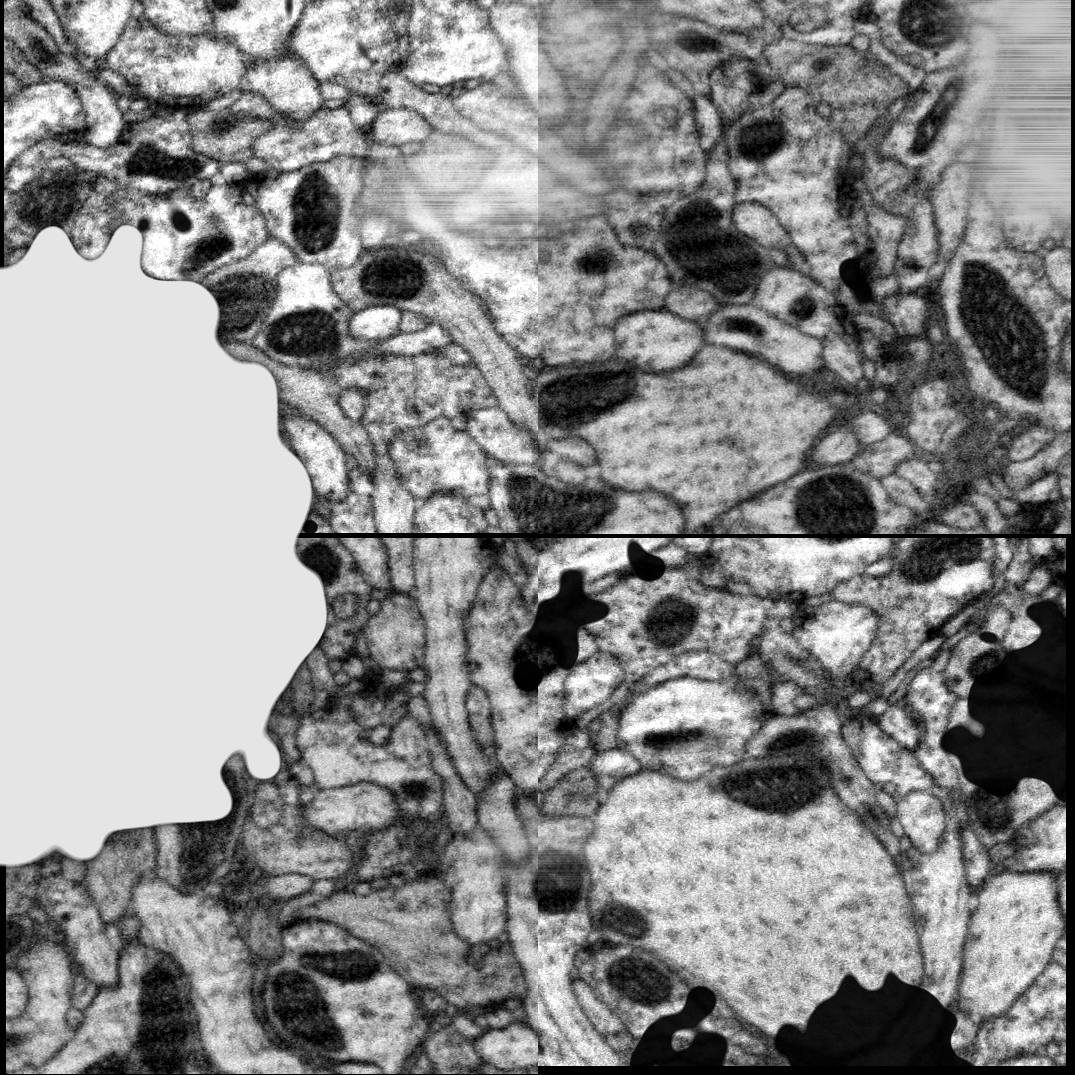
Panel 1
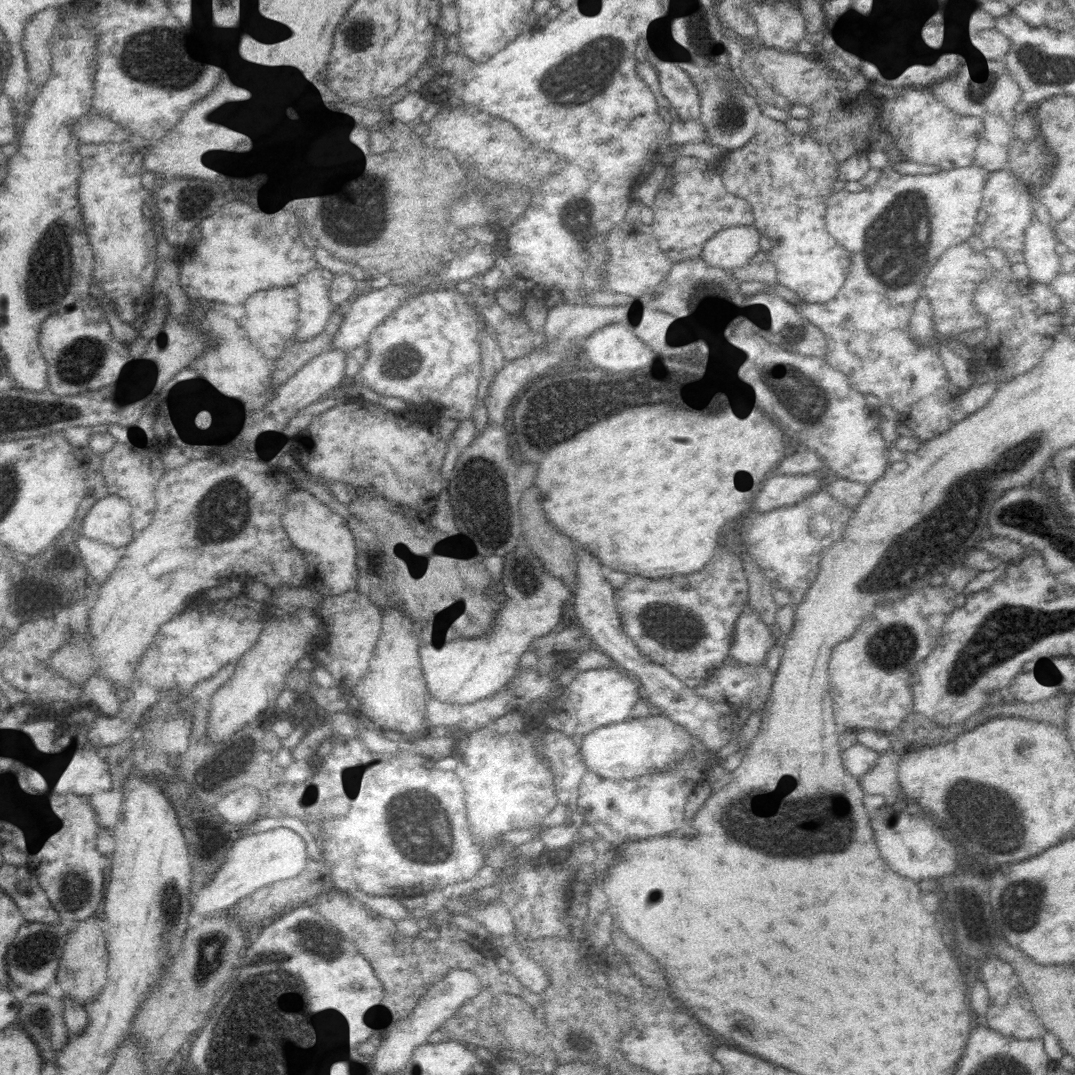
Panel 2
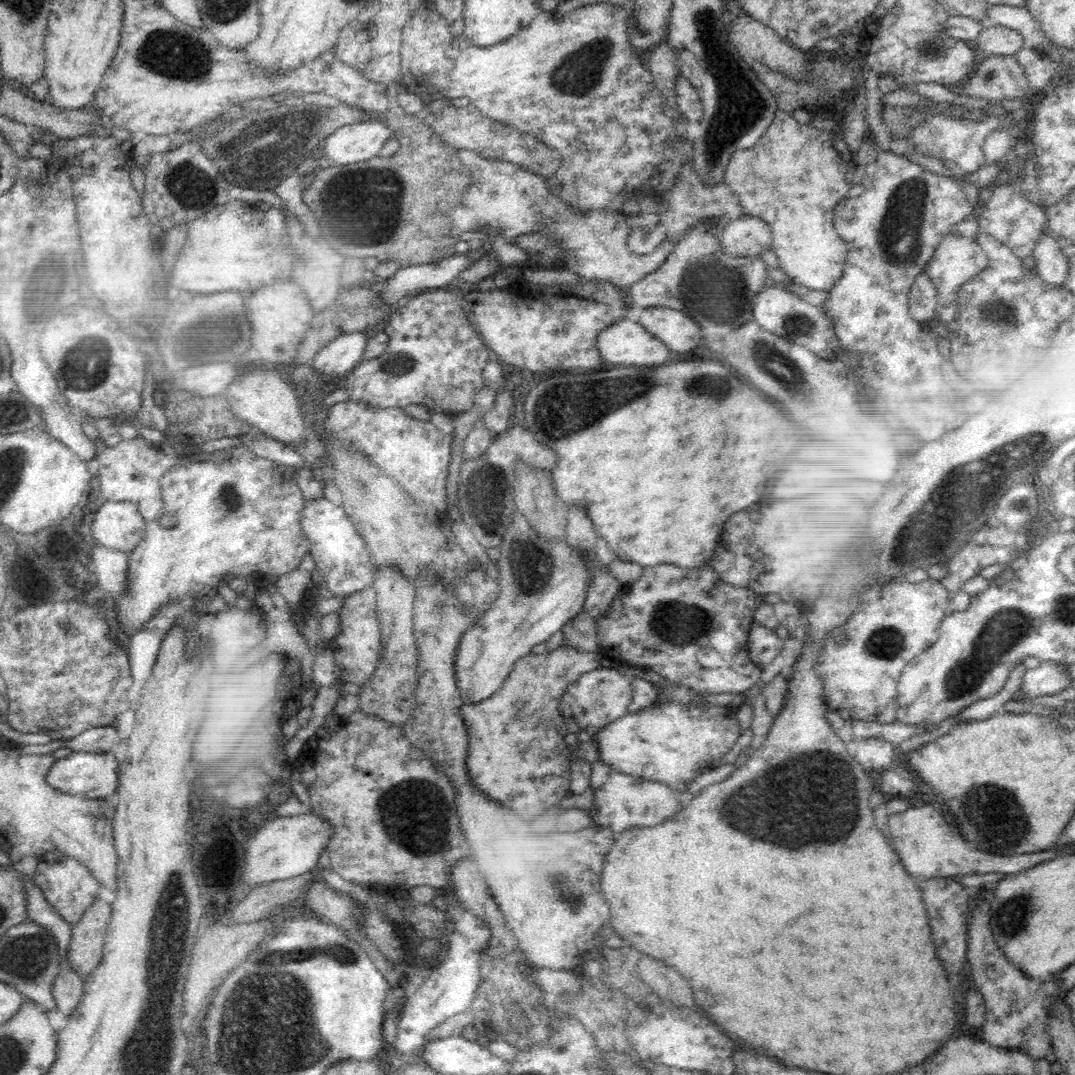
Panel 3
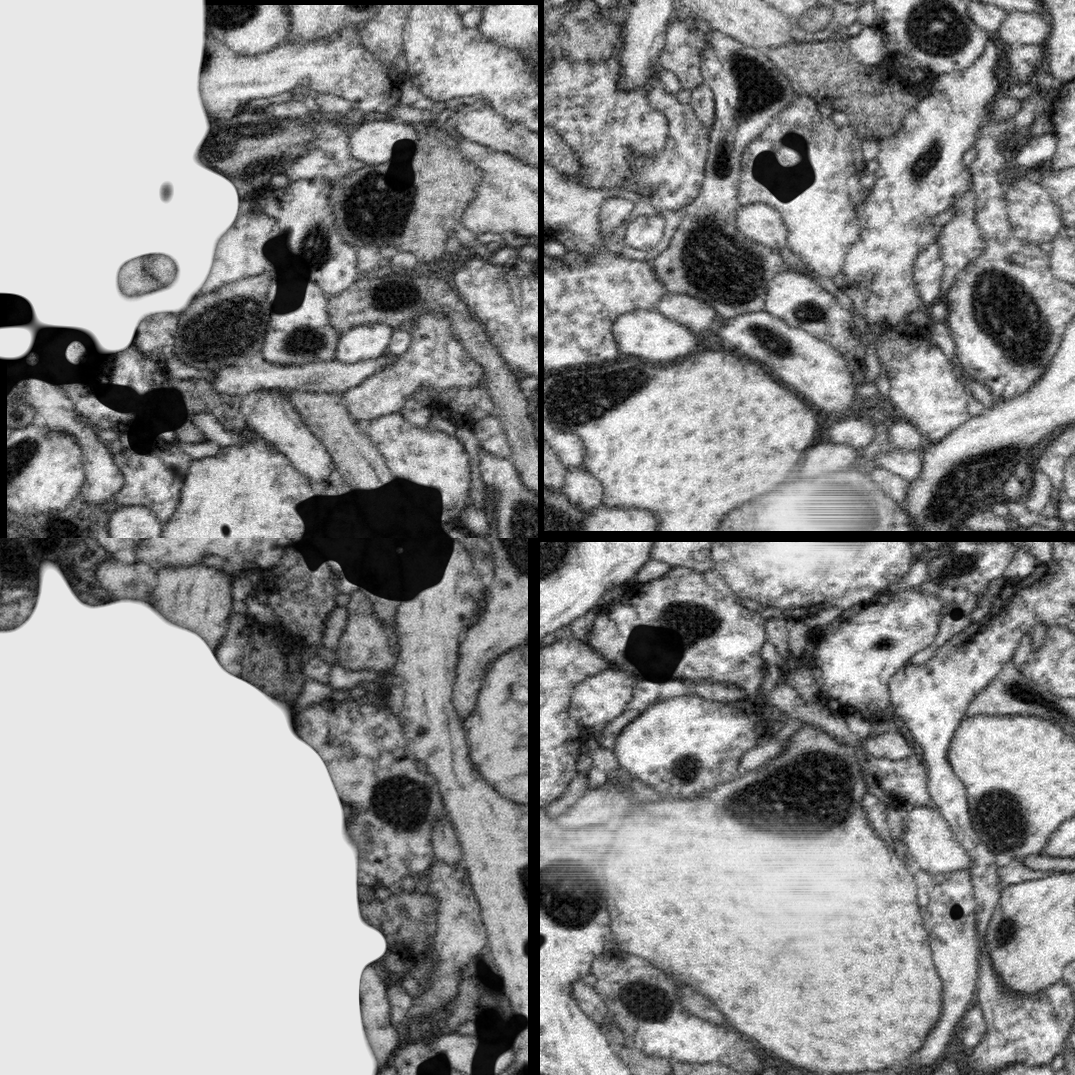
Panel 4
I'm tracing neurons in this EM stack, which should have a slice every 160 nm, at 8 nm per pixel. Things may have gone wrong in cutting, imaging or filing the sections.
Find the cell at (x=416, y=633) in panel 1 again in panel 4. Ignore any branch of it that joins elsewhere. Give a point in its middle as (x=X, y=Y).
(x=366, y=645)

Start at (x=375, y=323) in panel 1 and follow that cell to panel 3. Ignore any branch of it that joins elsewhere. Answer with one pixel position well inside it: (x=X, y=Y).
(x=338, y=357)

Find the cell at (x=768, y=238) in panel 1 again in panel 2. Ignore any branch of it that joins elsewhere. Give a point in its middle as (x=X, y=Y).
(x=735, y=247)

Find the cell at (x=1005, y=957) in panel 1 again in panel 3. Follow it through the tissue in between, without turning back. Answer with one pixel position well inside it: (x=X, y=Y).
(x=1038, y=917)

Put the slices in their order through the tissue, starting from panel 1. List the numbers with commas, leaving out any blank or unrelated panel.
1, 4, 3, 2

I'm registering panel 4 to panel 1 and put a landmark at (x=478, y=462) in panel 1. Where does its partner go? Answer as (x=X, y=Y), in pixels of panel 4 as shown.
(x=481, y=471)

